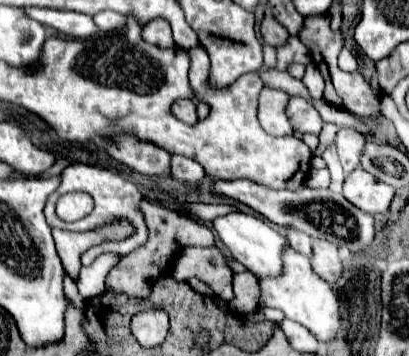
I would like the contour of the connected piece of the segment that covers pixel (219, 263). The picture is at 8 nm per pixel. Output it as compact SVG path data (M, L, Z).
M186 247L176 255L174 261L174 279L176 281L188 281L188 279L200 279L204 281L216 295L220 295L222 299L226 299L228 303L234 299L234 291L232 291L232 271L226 265L224 253L218 247Z

